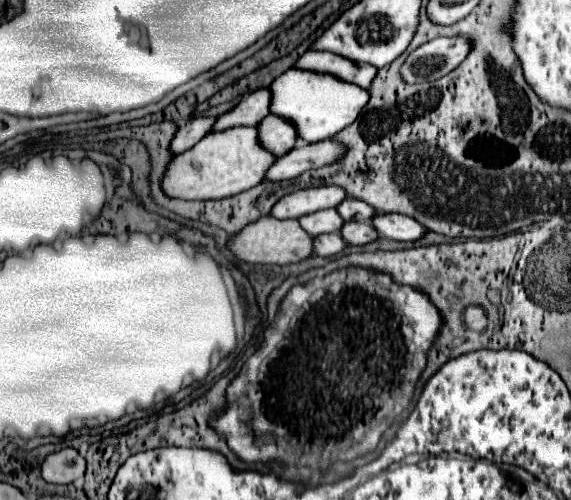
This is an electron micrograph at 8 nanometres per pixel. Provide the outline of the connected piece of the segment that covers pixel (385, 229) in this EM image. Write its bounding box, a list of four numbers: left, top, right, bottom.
[372,213,426,241]

